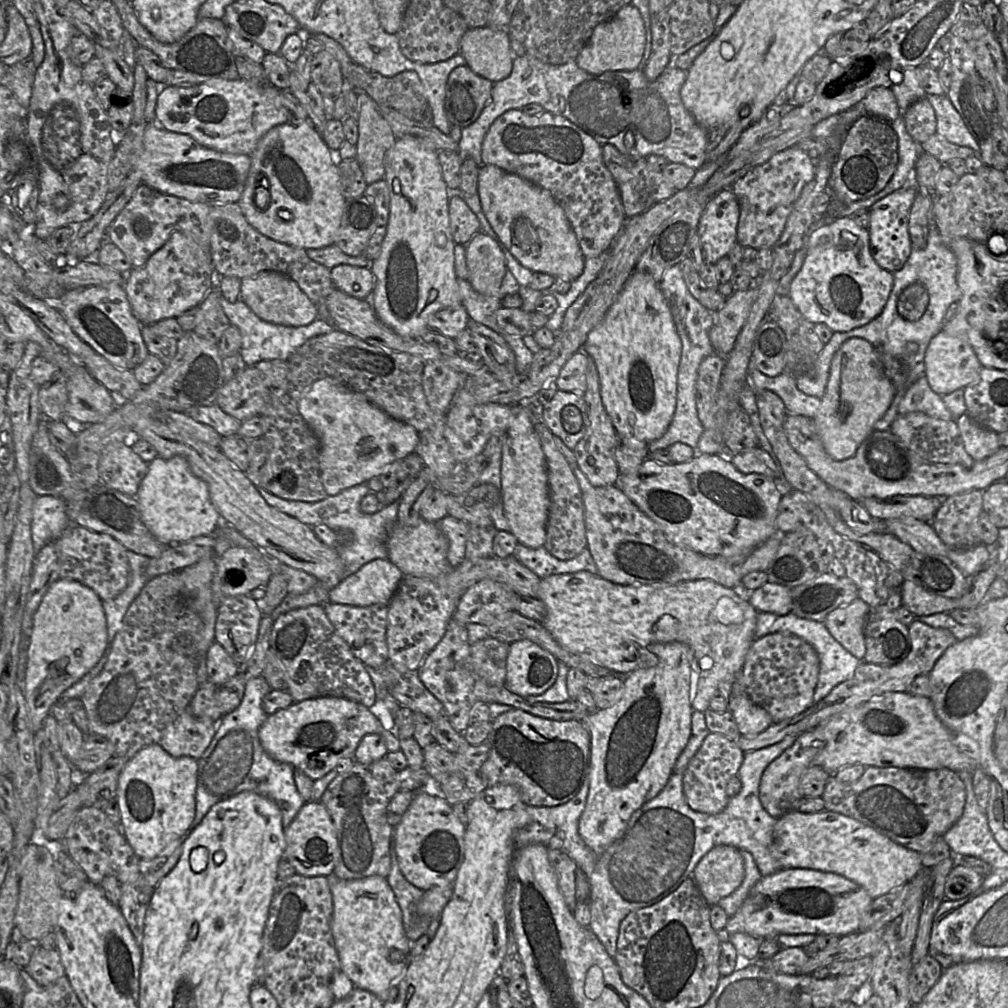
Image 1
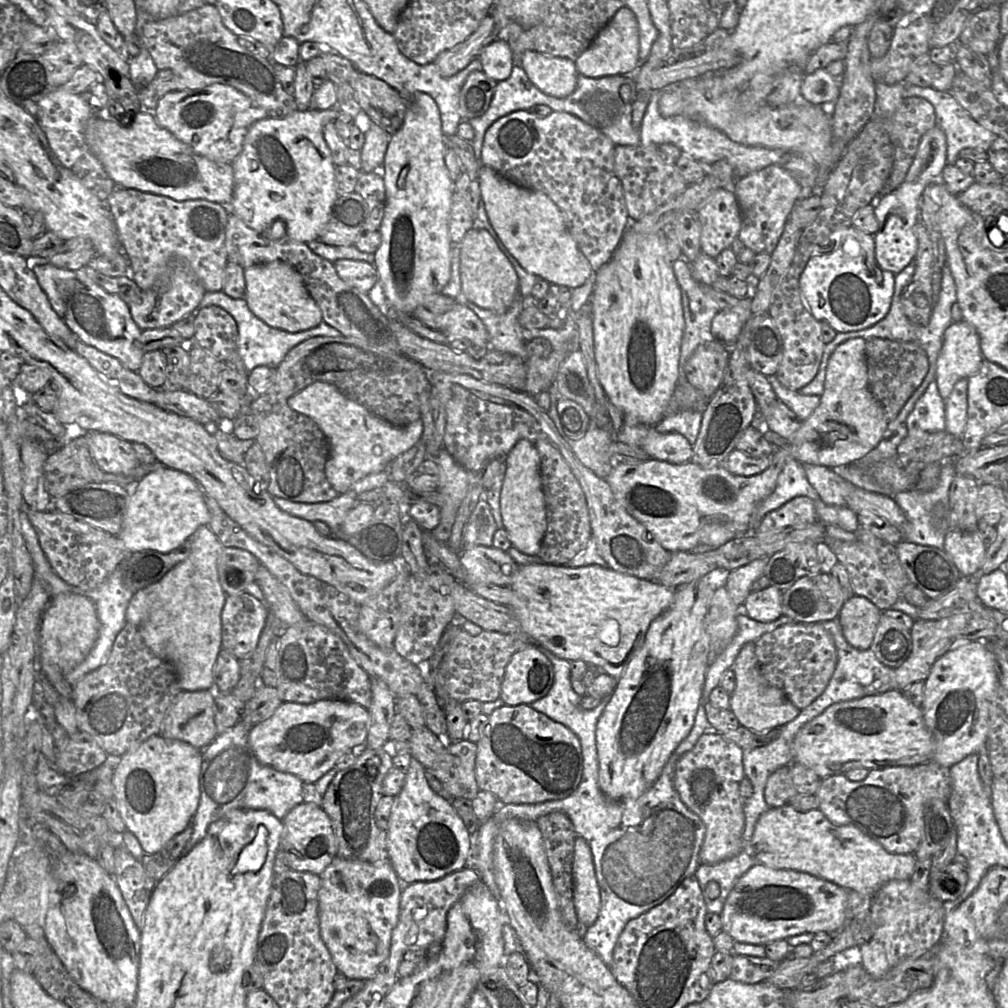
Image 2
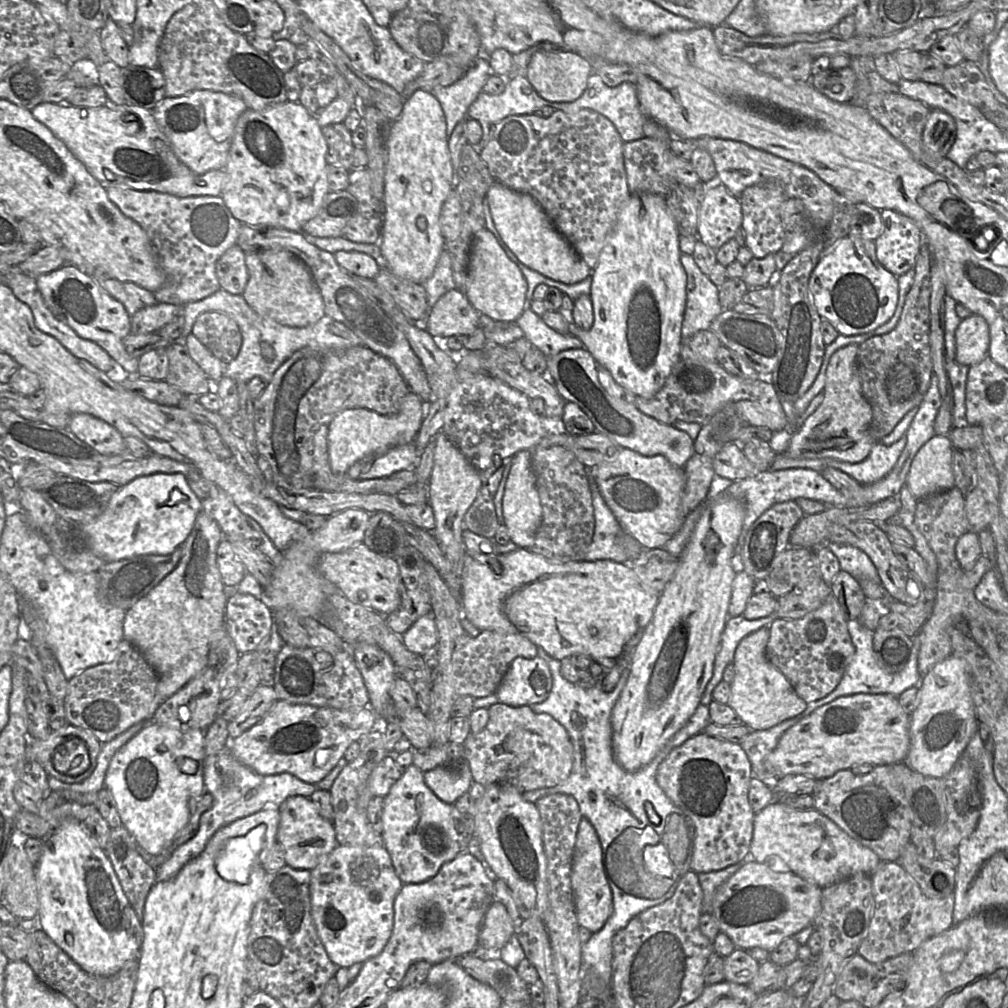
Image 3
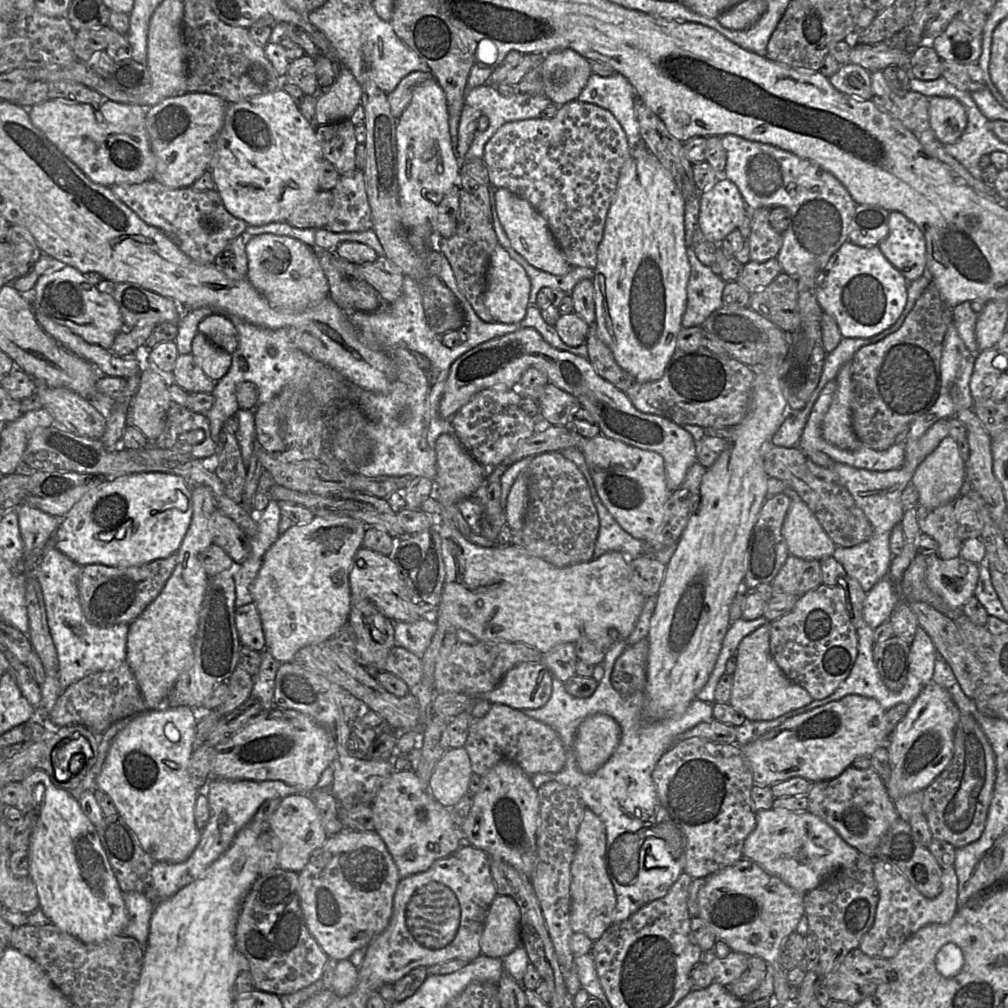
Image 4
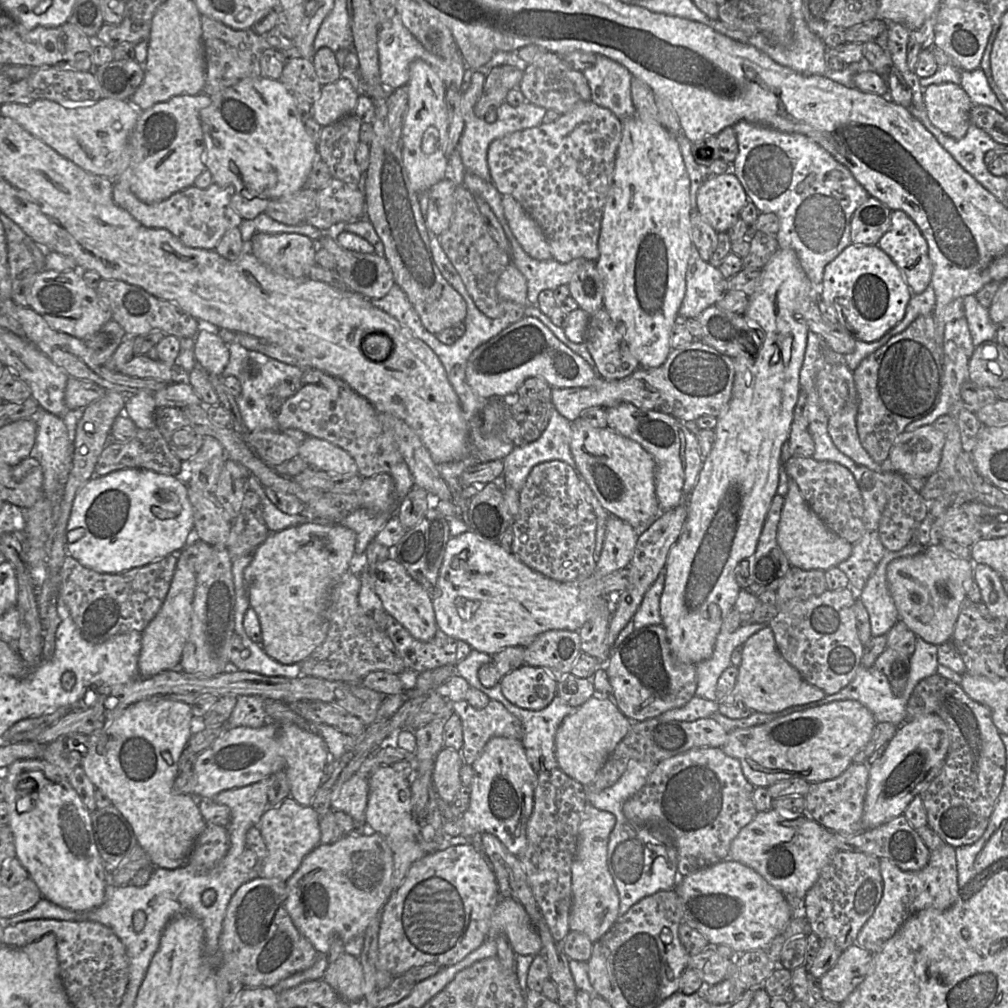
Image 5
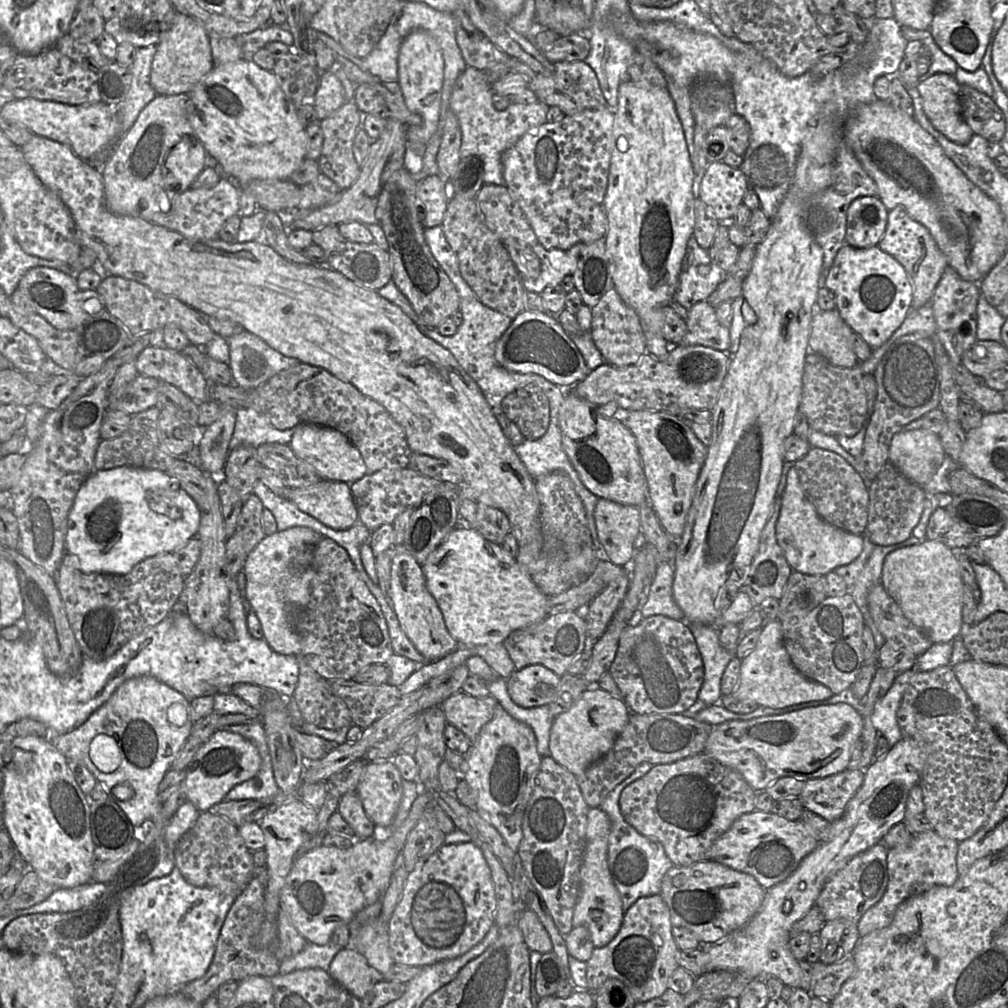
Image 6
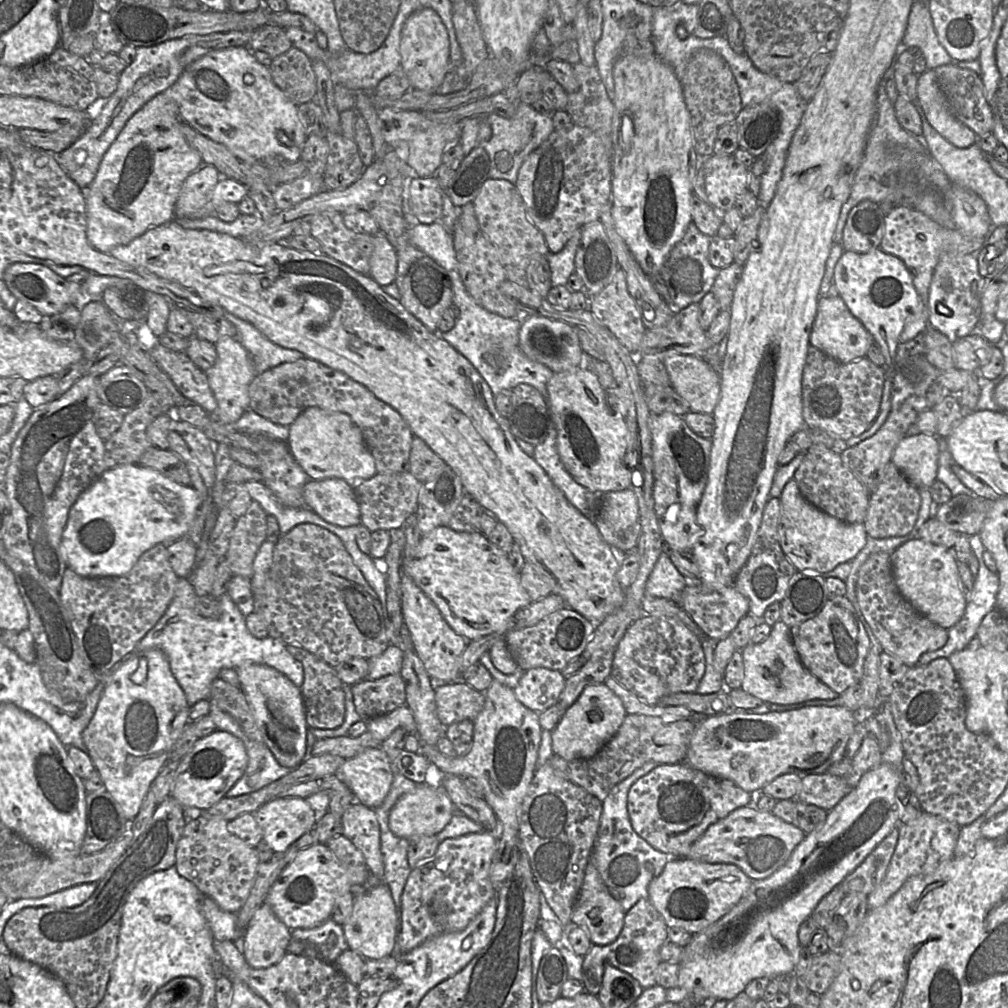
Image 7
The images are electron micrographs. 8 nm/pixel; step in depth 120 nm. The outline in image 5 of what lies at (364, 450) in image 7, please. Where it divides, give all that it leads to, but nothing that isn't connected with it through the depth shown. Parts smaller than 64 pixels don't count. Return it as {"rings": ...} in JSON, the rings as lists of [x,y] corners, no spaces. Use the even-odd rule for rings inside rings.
{"rings":[[[313,436],[300,443],[298,456],[326,473],[342,476],[354,476],[358,474],[355,460],[342,448]]]}

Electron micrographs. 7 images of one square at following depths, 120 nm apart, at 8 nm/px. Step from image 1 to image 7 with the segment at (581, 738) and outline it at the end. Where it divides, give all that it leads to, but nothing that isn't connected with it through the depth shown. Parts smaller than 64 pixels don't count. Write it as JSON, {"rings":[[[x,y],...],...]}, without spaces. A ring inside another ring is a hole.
{"rings":[[[464,681],[451,683],[436,683],[434,690],[437,716],[440,722],[445,726],[449,726],[453,723],[463,720],[474,721],[484,708],[484,692],[479,692],[475,690]]]}

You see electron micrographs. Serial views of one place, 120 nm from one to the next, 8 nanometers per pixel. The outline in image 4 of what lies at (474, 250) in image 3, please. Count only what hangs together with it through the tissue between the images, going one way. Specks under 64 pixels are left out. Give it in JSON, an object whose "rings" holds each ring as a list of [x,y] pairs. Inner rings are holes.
{"rings":[[[498,244],[490,256],[483,294],[484,304],[494,321],[504,324],[520,323],[530,306],[530,290],[530,279],[524,268]]]}

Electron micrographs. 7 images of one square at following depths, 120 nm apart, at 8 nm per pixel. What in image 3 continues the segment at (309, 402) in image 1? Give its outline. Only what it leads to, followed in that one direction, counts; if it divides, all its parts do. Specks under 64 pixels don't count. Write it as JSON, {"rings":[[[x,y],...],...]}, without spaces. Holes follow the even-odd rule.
{"rings":[[[413,392],[403,397],[400,409],[393,415],[354,408],[336,415],[330,422],[327,444],[330,469],[334,475],[344,475],[357,461],[372,455],[381,455],[389,449],[414,442],[421,428],[426,405]]]}

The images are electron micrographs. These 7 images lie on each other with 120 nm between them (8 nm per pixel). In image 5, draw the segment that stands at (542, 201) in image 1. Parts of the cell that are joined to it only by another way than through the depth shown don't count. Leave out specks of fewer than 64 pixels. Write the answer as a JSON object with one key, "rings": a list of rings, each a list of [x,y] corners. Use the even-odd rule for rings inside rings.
{"rings":[[[503,196],[502,207],[512,234],[523,250],[540,261],[552,259],[549,244],[538,226],[524,208],[511,196]]]}

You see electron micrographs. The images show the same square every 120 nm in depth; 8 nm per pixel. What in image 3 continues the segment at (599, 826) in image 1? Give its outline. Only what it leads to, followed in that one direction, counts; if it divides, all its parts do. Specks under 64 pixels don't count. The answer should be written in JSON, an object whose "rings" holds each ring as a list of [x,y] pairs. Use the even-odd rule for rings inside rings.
{"rings":[[[720,493],[711,495],[704,501],[703,512],[698,519],[694,531],[679,557],[679,565],[673,579],[667,584],[663,592],[660,593],[658,603],[654,609],[654,614],[644,630],[642,639],[634,650],[631,659],[630,674],[627,683],[611,714],[612,747],[617,762],[627,771],[636,771],[647,765],[656,754],[666,745],[666,743],[687,723],[701,702],[701,698],[708,682],[713,675],[714,661],[719,648],[721,635],[729,617],[728,609],[732,594],[732,583],[736,573],[742,570],[742,561],[737,553],[737,544],[742,531],[746,510],[743,503],[728,494]]]}

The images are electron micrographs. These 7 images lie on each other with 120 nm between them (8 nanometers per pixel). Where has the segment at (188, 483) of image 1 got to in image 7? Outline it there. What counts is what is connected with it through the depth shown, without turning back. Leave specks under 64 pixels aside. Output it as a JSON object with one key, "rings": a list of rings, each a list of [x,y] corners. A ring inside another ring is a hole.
{"rings":[[[121,464],[106,469],[71,506],[62,533],[61,553],[67,566],[83,577],[123,576],[139,557],[156,544],[187,537],[206,496],[191,485],[182,485],[159,471],[141,464]]]}

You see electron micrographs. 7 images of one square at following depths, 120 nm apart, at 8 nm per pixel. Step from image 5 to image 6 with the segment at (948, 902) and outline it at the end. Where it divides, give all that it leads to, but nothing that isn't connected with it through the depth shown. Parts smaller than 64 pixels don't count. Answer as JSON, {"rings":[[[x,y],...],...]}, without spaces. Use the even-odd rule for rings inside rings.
{"rings":[[[933,829],[915,833],[910,844],[896,846],[888,851],[888,884],[882,898],[869,908],[857,923],[860,938],[888,927],[899,906],[908,898],[926,892],[935,886],[952,886],[959,878],[957,871],[958,844],[954,839],[943,837]]]}

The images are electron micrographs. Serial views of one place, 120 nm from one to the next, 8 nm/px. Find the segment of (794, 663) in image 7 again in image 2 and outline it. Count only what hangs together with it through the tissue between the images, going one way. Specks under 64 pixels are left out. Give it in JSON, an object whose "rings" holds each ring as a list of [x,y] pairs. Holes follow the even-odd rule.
{"rings":[[[748,642],[741,648],[732,669],[735,673],[736,686],[730,697],[730,710],[741,726],[755,732],[763,732],[781,728],[799,715],[801,710],[788,700],[785,693],[768,684],[762,676],[755,653],[755,642]]]}

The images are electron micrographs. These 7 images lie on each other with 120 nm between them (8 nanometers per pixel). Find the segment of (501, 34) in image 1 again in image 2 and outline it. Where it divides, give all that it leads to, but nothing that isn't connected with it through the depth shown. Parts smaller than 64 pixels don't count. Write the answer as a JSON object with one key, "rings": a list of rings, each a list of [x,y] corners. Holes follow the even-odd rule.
{"rings":[[[495,39],[485,46],[478,59],[482,64],[482,72],[497,82],[506,80],[514,65],[513,53],[507,41]]]}

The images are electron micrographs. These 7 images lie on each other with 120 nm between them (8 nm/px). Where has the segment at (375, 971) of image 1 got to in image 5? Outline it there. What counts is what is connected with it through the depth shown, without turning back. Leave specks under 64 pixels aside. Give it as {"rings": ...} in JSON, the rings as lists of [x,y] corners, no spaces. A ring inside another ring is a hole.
{"rings":[[[376,832],[344,834],[333,844],[319,844],[302,860],[287,882],[286,909],[297,929],[319,954],[326,954],[334,939],[347,942],[364,934],[393,893],[393,853],[386,839]]]}

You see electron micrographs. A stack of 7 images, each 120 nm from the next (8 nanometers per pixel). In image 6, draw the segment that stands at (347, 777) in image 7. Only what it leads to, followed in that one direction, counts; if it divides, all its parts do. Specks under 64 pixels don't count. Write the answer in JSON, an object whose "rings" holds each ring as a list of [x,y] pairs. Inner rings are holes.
{"rings":[[[392,760],[366,762],[356,792],[367,816],[378,828],[388,828],[397,814],[403,779]]]}

